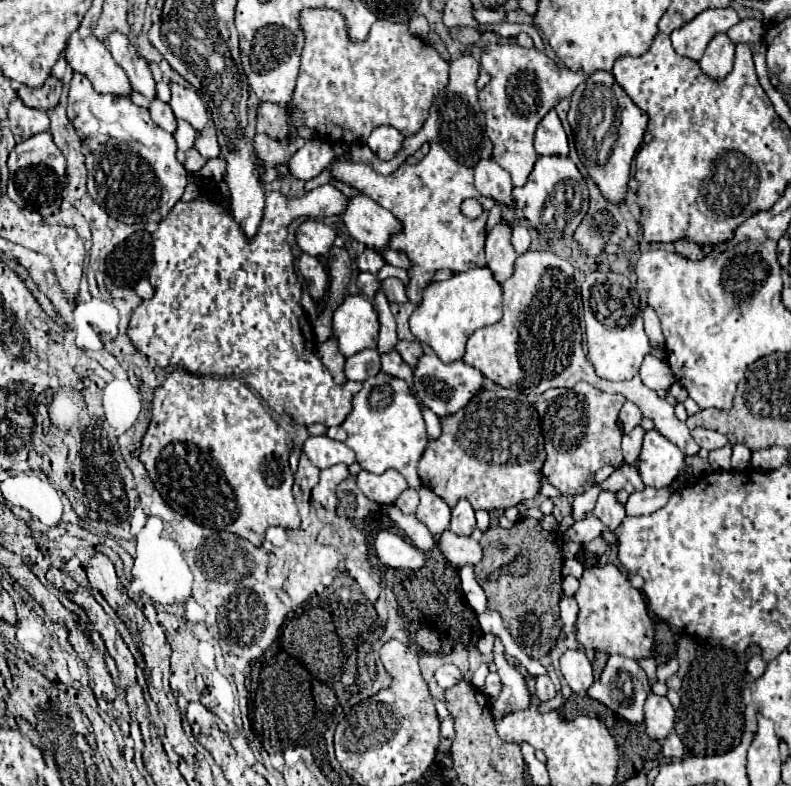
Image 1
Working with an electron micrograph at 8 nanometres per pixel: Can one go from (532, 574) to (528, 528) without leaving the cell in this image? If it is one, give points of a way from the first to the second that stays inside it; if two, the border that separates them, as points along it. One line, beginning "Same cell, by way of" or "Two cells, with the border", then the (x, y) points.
Same cell, by way of (531, 552)

